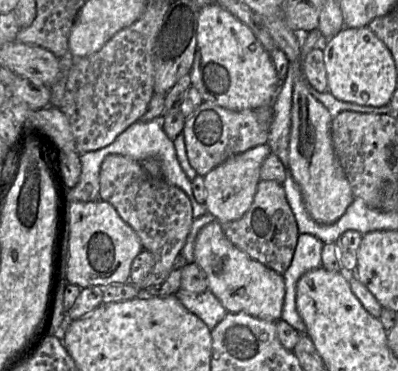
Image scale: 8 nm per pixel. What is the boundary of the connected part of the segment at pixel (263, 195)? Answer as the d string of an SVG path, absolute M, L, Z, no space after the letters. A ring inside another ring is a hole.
M260 181L253 202L245 215L238 220L220 224L230 242L252 259L281 275L289 268L300 233L282 184Z

